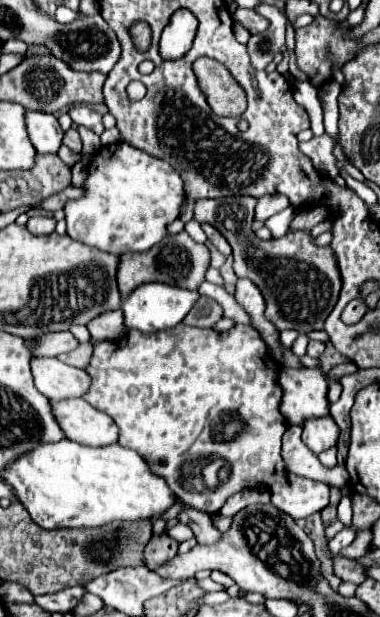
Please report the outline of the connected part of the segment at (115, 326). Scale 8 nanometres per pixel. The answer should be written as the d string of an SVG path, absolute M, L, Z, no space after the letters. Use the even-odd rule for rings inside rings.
M109 310L109 314L99 314L97 318L93 318L93 322L87 322L87 328L95 340L119 338L125 330L123 312L121 310Z

